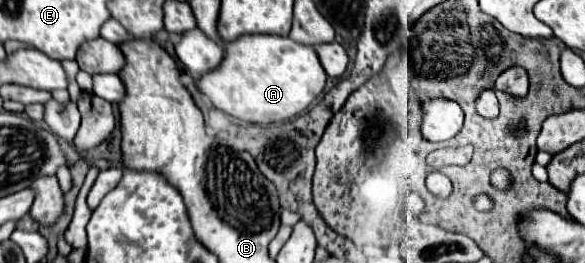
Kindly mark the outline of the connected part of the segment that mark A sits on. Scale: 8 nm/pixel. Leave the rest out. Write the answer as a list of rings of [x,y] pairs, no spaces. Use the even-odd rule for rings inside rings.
[[[253,34],[227,42],[221,64],[195,80],[197,90],[225,114],[251,124],[283,122],[299,116],[325,88],[327,74],[311,46],[285,36]]]

